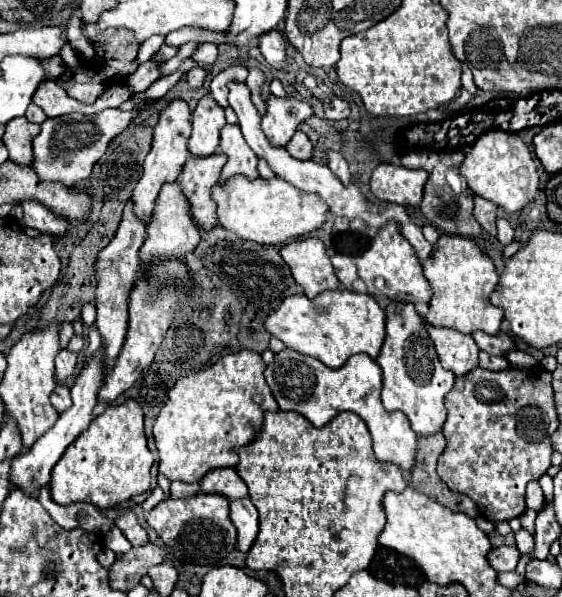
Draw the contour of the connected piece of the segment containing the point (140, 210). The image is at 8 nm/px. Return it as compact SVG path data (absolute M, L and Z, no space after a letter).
M176 99L162 111L160 121L154 127L154 143L152 143L152 149L150 149L146 161L144 161L144 173L132 193L134 213L140 217L140 221L144 221L144 225L148 225L152 219L154 201L156 201L162 185L174 183L178 179L178 175L182 173L182 165L186 163L186 159L190 155L188 139L190 139L190 109L184 101Z

